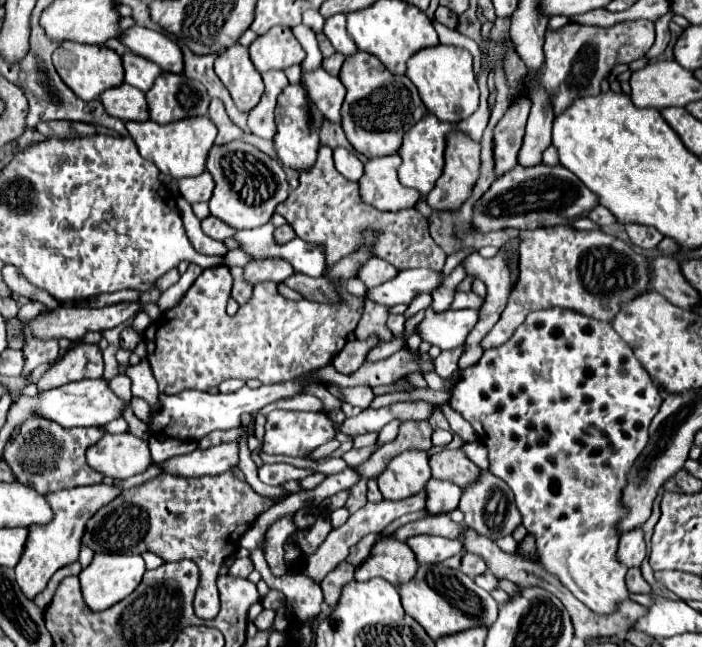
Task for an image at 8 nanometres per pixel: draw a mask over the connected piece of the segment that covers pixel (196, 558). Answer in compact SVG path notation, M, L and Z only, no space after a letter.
M231 472L207 478L173 478L159 474L157 478L123 490L103 510L97 510L85 526L81 544L97 554L143 554L153 552L165 562L191 558L201 570L199 592L195 594L195 614L199 618L215 618L219 612L219 592L215 586L219 568L225 558L235 554L239 536L275 502L257 494L249 484L237 480Z

